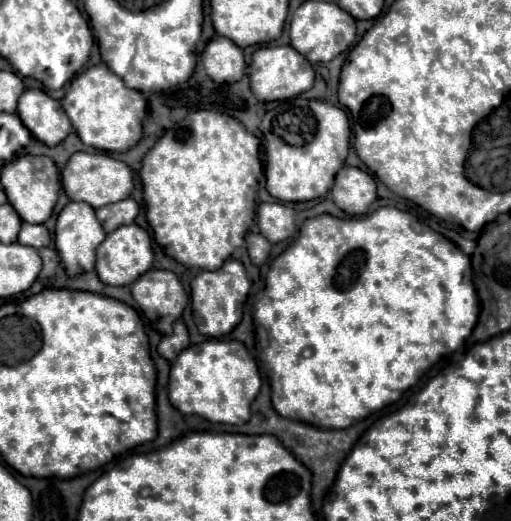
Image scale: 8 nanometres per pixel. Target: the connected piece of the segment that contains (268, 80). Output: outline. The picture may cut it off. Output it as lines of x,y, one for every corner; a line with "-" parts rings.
264,46
252,54
250,64
250,86
258,100
272,102
272,100
286,100
310,90
314,84
314,70
300,52
292,46

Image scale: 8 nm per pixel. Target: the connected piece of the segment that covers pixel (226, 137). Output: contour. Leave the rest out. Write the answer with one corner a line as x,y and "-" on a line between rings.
216,110
186,116
142,160
140,178
154,240
188,268
220,268
254,222
260,174
260,140
236,118

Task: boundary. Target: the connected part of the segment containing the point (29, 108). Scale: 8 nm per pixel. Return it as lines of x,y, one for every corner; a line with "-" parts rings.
38,88
26,90
20,96
18,116
24,120
24,126
48,146
60,144
72,132
62,104

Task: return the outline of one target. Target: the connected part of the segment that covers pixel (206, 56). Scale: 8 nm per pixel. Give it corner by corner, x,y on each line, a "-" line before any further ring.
214,36
202,52
206,74
218,82
238,82
244,76
246,62
242,50
224,36

